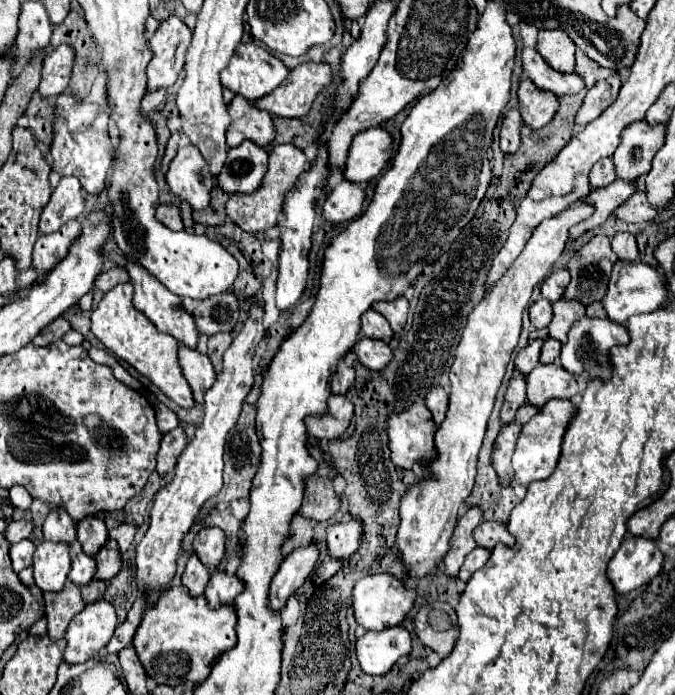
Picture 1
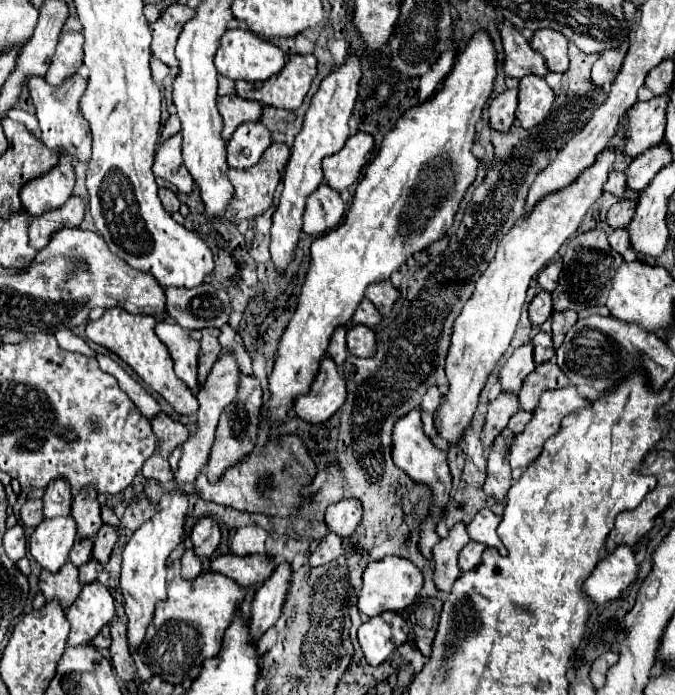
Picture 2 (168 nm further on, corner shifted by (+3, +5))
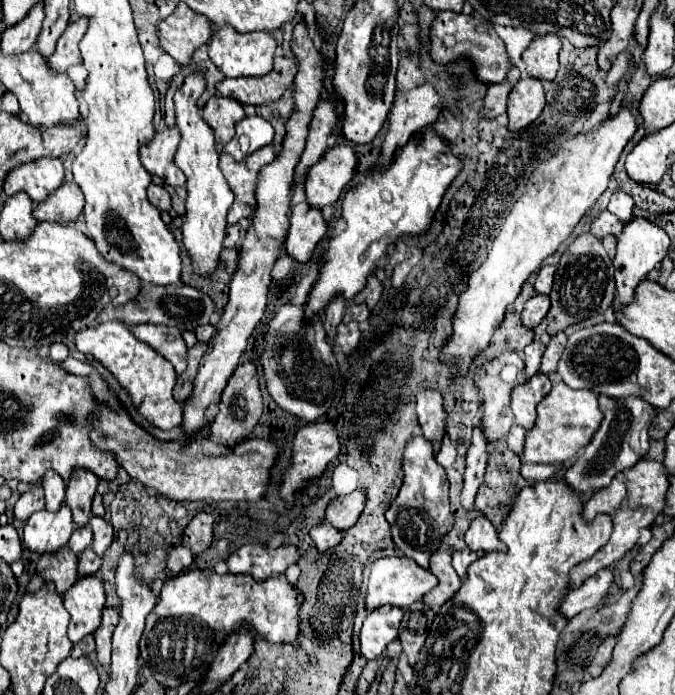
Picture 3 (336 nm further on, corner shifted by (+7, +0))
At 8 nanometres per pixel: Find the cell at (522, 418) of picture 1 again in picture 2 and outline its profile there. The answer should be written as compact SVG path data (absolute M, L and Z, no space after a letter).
M520 409L518 413L514 413L514 415L510 417L508 429L510 429L512 433L520 433L520 431L524 429L524 425L530 421L530 417L532 417L532 413L530 413L530 411L524 411L524 409Z

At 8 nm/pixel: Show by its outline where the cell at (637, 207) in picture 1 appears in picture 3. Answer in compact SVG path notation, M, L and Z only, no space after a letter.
M604 210L594 222L592 222L592 226L590 226L590 232L596 236L596 238L604 238L604 236L608 236L608 234L614 234L614 236L618 236L620 232L622 232L622 222L616 218L616 216L612 216L608 210Z

